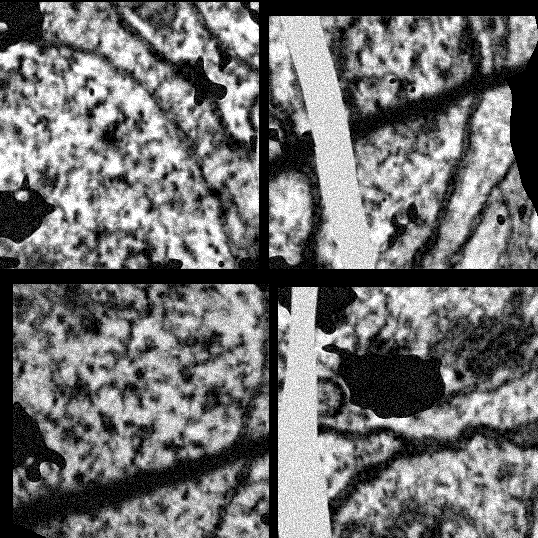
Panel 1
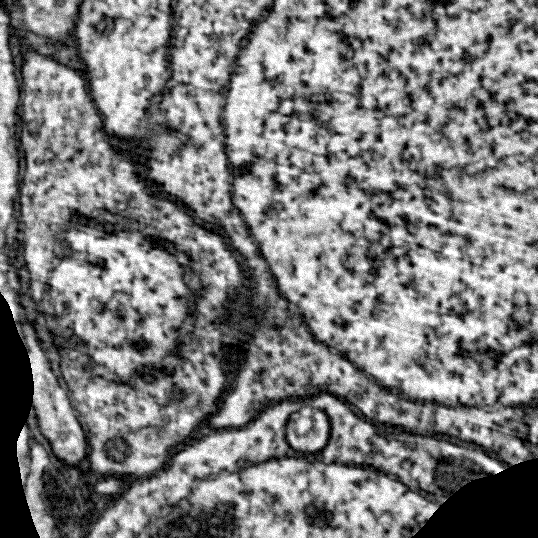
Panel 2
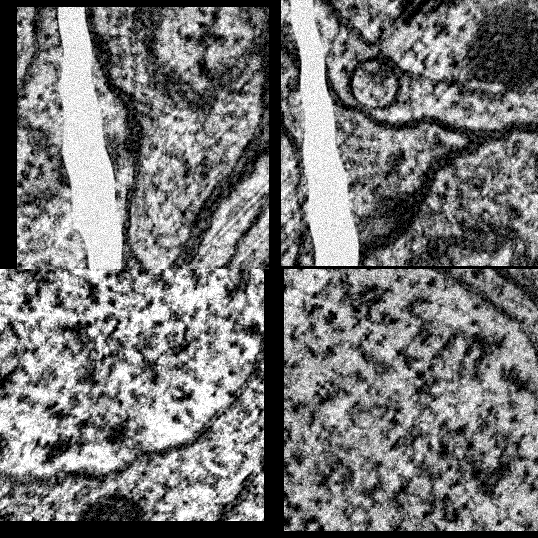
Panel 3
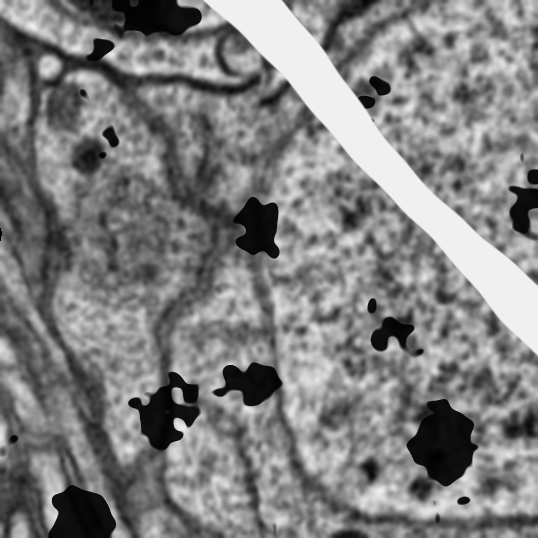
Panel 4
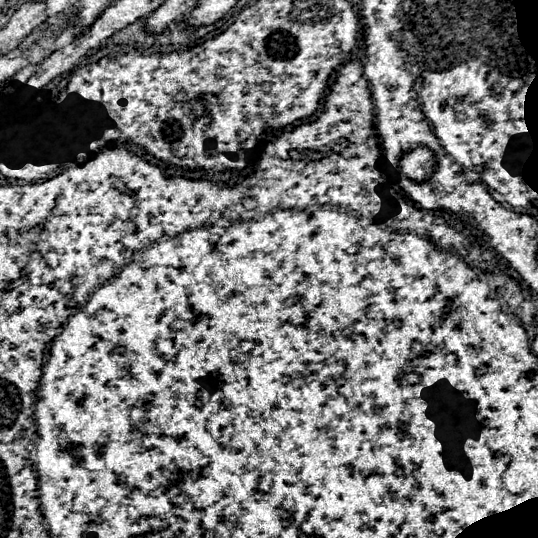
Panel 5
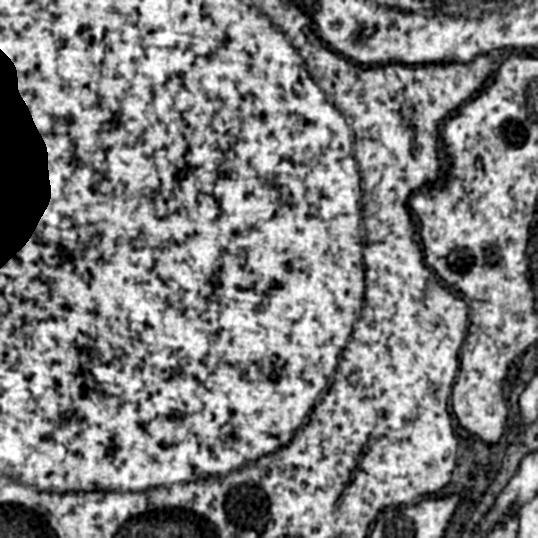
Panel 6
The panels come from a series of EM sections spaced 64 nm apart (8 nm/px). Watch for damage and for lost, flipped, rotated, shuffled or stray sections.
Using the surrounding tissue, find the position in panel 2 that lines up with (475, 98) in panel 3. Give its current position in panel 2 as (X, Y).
(212, 471)

